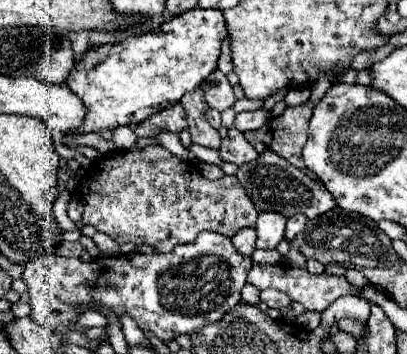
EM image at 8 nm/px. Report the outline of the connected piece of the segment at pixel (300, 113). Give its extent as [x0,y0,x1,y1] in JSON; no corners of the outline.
[244,102,314,178]

